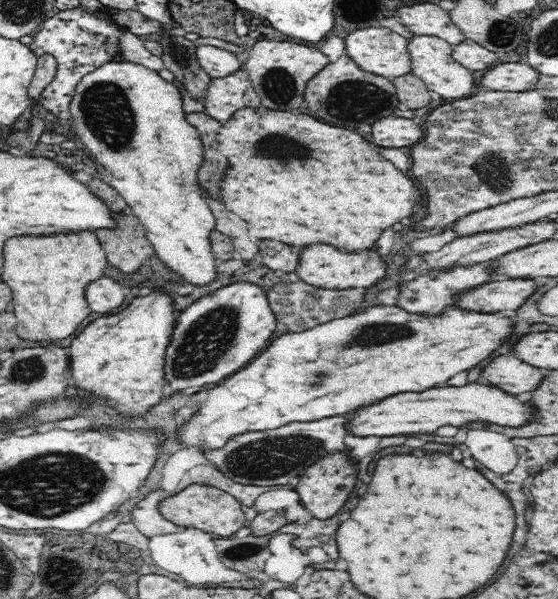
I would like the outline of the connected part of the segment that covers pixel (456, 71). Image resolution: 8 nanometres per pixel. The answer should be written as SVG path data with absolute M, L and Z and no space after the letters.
M413 35L408 40L408 53L412 62L412 72L427 85L429 90L439 93L446 101L471 97L479 89L473 83L472 71L465 68L452 57L454 46L447 41L431 35Z

